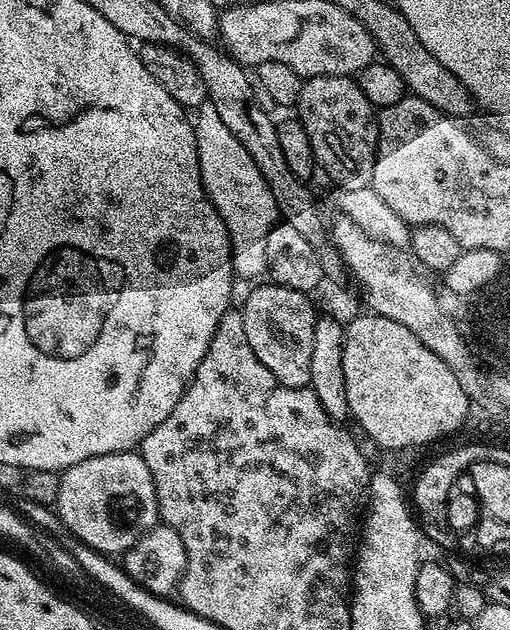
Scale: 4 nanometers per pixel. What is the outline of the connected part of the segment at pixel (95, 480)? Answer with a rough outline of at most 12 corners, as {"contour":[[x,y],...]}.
{"contour":[[138,452],[61,471],[56,513],[125,554],[160,522]]}

